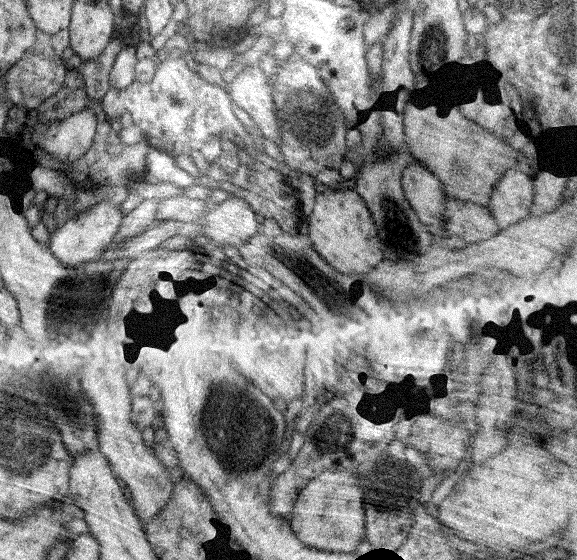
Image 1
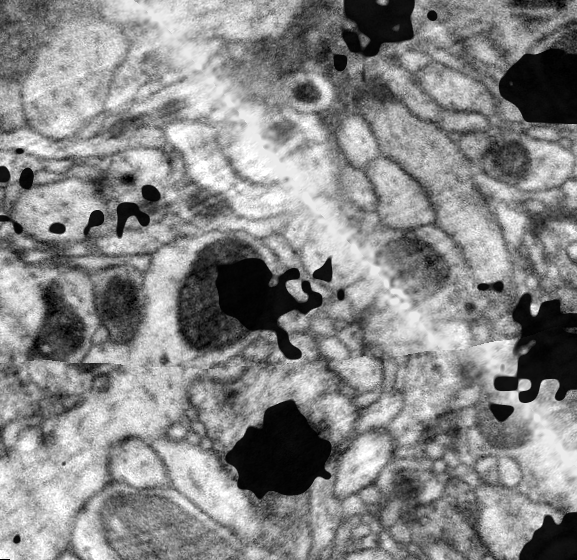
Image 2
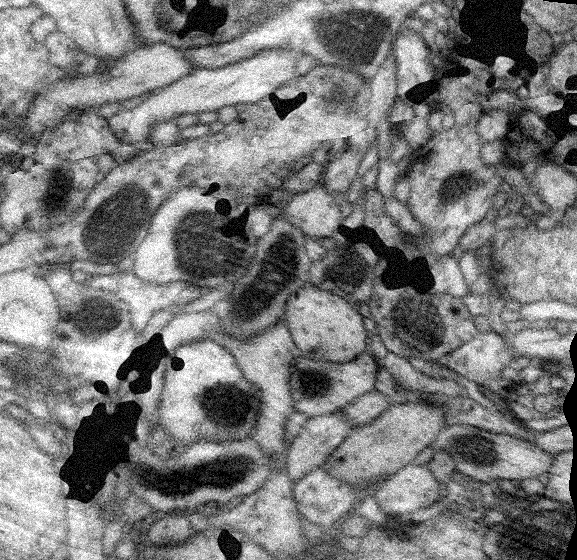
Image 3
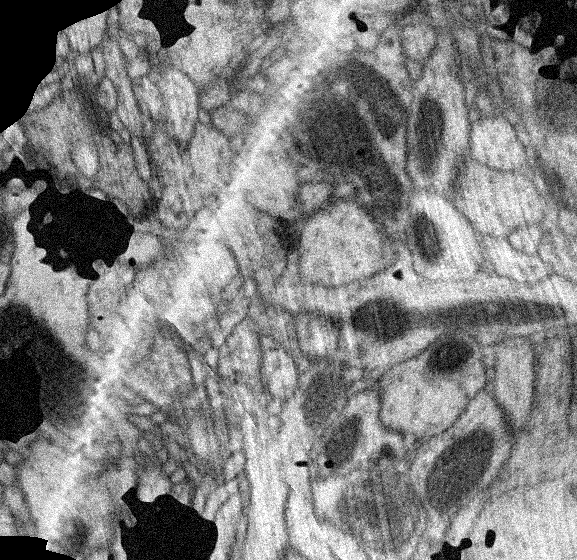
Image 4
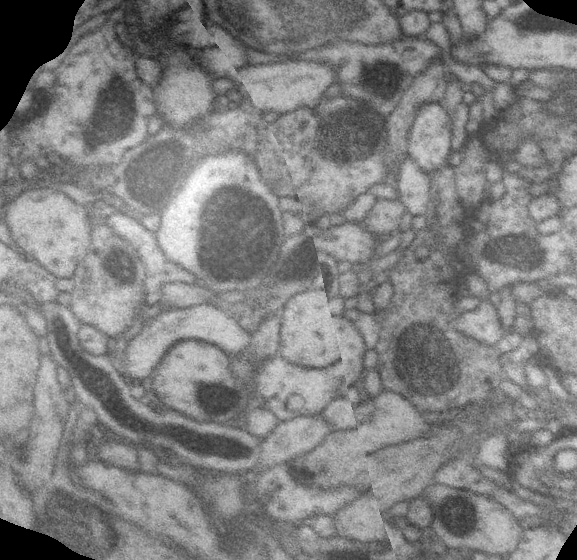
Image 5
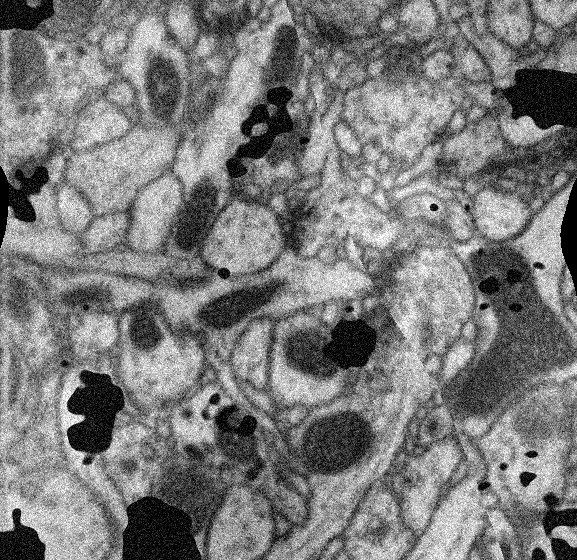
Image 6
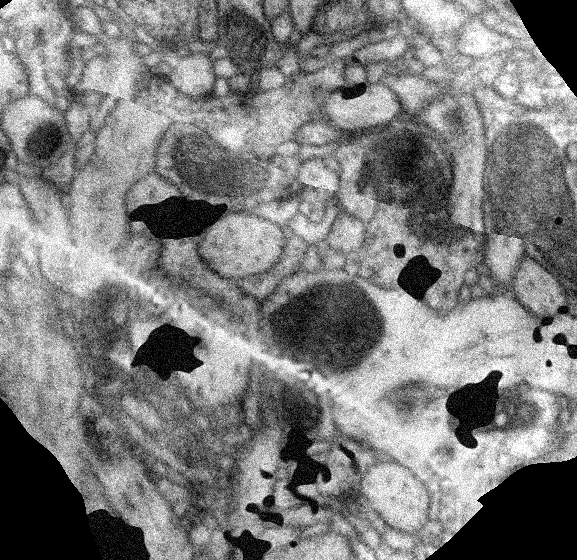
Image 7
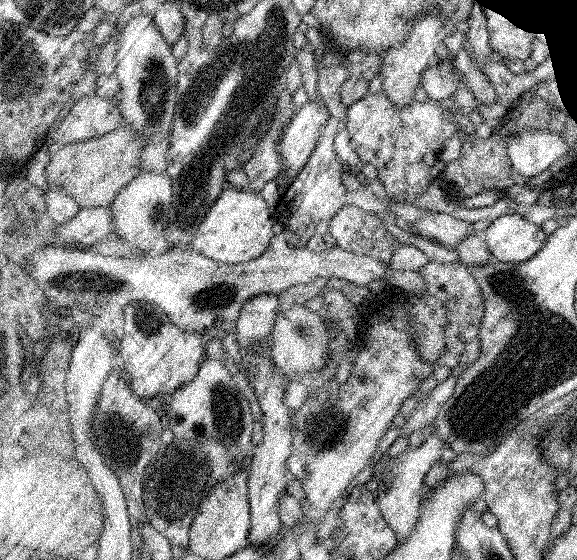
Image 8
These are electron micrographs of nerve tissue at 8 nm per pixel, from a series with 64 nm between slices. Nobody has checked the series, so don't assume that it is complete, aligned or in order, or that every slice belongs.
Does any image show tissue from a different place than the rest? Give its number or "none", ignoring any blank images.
none

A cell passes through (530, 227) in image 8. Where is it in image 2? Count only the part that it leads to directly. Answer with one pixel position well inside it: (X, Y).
(360, 463)

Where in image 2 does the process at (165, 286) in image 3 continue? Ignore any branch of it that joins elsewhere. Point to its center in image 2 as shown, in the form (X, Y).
(126, 243)

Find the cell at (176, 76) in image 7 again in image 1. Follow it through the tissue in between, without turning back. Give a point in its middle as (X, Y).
(248, 94)

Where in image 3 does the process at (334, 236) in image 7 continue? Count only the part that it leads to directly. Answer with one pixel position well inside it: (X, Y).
(313, 213)

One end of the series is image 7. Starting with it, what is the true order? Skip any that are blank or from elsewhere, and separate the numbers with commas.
7, 2, 5, 3, 1, 6, 8, 4

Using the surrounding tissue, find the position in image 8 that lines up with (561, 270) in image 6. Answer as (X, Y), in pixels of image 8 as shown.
(574, 285)

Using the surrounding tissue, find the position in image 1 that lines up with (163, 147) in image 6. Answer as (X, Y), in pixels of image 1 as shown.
(427, 135)

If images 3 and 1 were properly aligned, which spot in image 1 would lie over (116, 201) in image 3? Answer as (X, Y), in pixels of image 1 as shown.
(216, 441)

